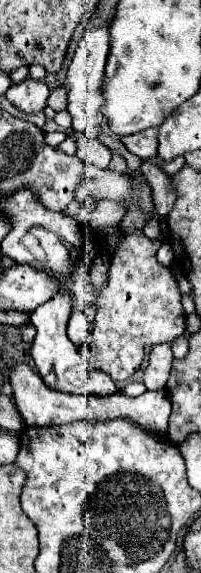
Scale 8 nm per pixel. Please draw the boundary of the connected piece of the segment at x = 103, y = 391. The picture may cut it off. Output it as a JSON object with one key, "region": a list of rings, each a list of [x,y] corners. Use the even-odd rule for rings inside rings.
{"region":[[[61,286],[57,296],[53,296],[51,300],[47,300],[45,304],[41,304],[39,308],[35,308],[31,312],[31,324],[37,330],[35,340],[33,340],[33,348],[31,348],[31,356],[33,356],[33,362],[35,362],[43,382],[49,388],[69,392],[69,394],[99,394],[99,396],[105,396],[121,393],[128,397],[137,397],[146,392],[147,389],[143,383],[130,383],[119,390],[117,384],[113,384],[109,380],[109,376],[105,376],[103,372],[92,372],[89,369],[87,362],[83,360],[83,356],[79,352],[79,348],[67,338],[67,322],[71,318],[73,306],[75,306],[73,296],[69,294],[69,290],[65,286]]]}

